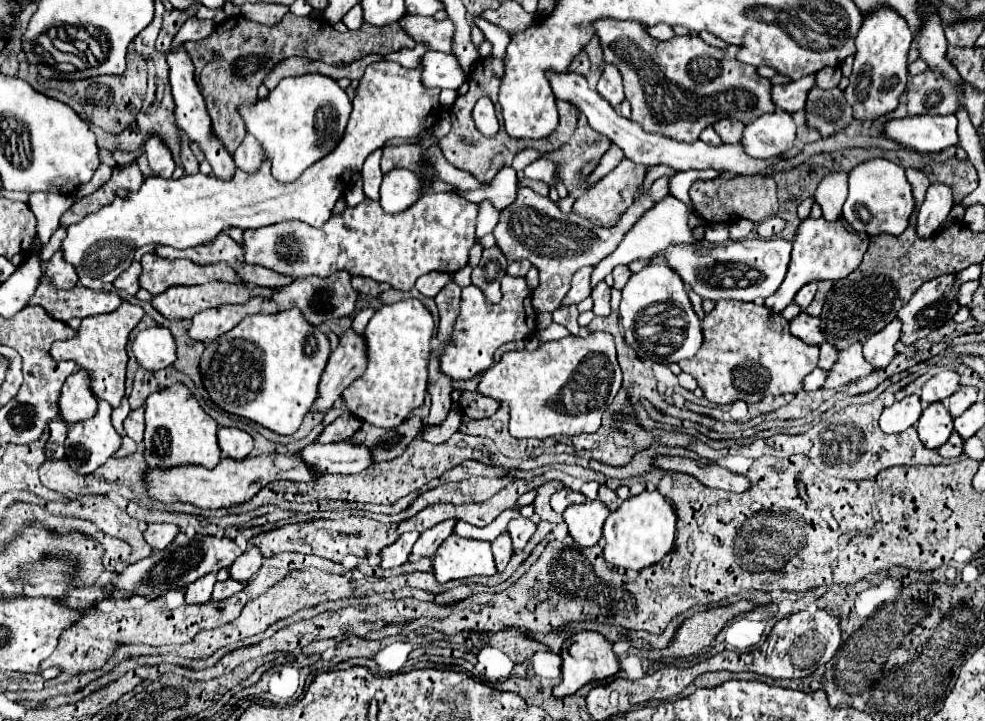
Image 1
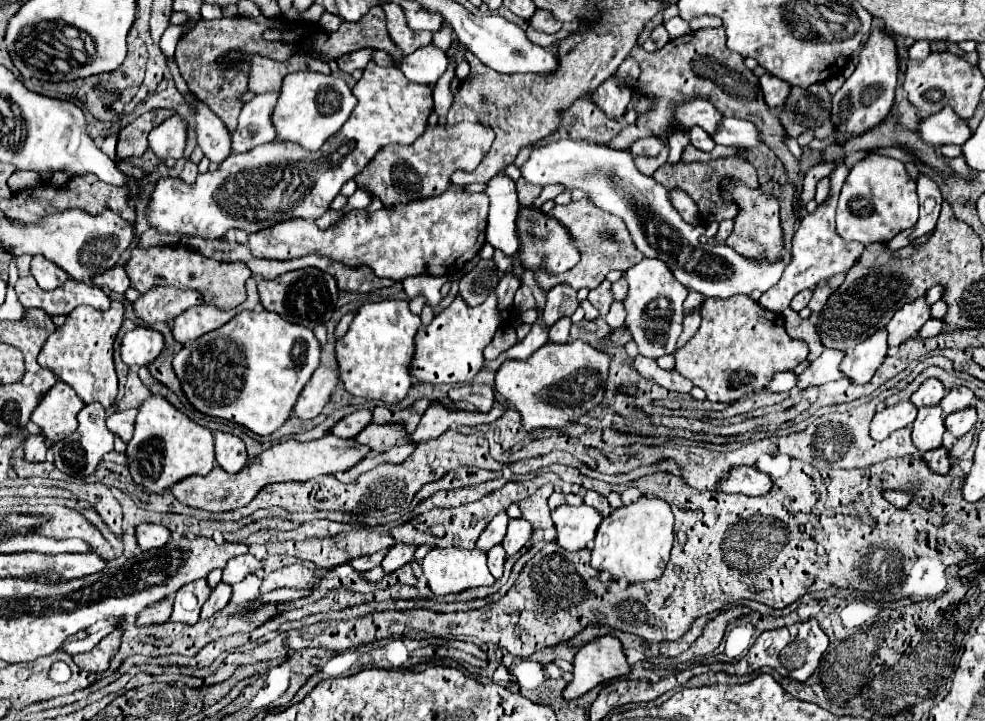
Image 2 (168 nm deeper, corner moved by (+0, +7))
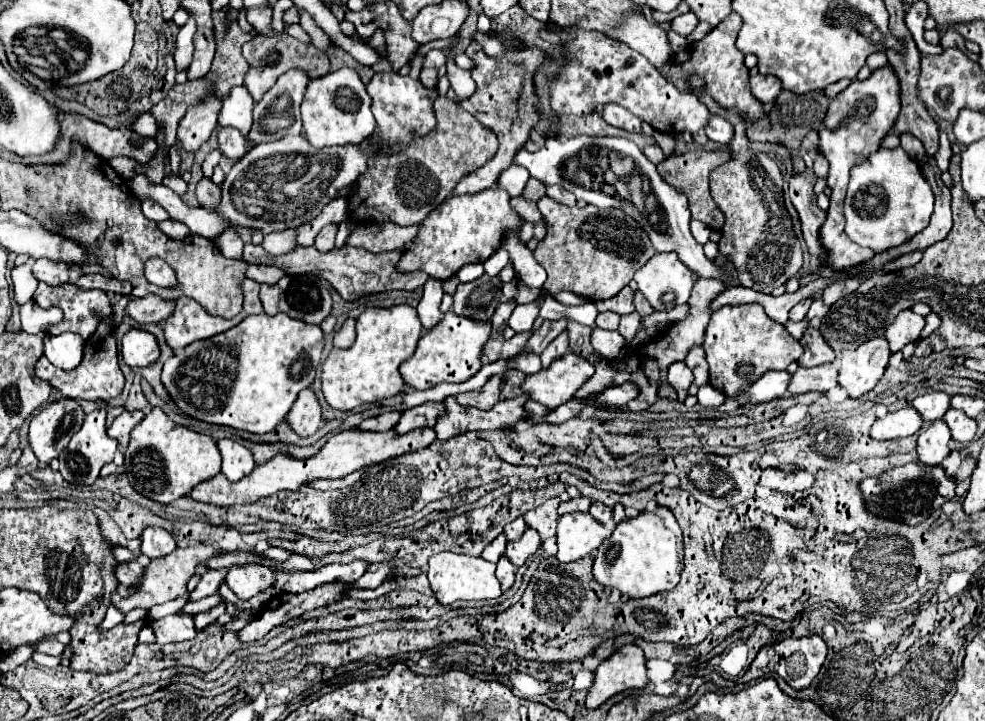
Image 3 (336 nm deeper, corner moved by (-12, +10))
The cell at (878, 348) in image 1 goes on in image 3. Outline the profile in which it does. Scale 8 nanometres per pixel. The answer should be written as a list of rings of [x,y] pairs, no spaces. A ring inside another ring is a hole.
[[[883,337],[865,341],[857,349],[841,351],[837,383],[849,393],[851,399],[863,397],[883,377],[889,355],[889,345]]]

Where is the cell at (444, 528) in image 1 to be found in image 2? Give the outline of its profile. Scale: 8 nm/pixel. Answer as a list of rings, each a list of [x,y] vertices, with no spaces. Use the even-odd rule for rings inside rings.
[[[397,544],[397,546],[393,546],[393,548],[389,550],[389,554],[385,556],[385,560],[383,560],[381,566],[383,566],[385,572],[393,572],[393,570],[397,570],[397,568],[401,568],[401,566],[413,562],[415,552],[417,552],[417,546]]]

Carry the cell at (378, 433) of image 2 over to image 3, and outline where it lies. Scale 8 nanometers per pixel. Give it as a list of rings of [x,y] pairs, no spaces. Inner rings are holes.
[[[425,403],[419,407],[407,409],[407,411],[403,411],[403,417],[397,423],[395,431],[397,433],[409,433],[413,429],[433,427],[443,413],[445,413],[445,403]]]

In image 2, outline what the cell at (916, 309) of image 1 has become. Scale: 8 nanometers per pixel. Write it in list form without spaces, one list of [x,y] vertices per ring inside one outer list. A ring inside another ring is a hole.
[[[925,296],[905,304],[901,310],[895,312],[891,322],[887,324],[889,346],[899,346],[909,338],[913,338],[929,318],[931,318],[931,306],[925,302]]]

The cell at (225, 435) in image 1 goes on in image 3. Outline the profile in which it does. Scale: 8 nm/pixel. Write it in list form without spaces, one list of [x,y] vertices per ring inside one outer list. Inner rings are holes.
[[[219,439],[217,447],[221,451],[221,473],[229,481],[239,481],[253,471],[255,461],[249,449],[231,439]]]

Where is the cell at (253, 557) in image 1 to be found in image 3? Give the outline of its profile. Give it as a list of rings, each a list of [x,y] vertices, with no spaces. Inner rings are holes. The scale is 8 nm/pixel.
[[[243,565],[231,567],[227,571],[225,583],[241,601],[249,601],[251,597],[271,587],[275,583],[275,575],[265,565]]]

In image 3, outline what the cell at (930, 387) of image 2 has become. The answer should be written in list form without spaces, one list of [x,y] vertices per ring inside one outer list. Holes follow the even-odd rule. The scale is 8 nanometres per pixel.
[[[931,391],[927,395],[917,397],[911,405],[923,417],[925,423],[933,423],[945,415],[945,411],[949,409],[949,399],[951,397],[941,391]]]

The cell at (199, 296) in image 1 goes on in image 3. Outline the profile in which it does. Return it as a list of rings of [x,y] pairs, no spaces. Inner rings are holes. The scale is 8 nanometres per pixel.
[[[145,295],[141,299],[131,299],[125,307],[127,315],[137,323],[161,323],[175,307],[175,301],[163,301],[157,295]]]

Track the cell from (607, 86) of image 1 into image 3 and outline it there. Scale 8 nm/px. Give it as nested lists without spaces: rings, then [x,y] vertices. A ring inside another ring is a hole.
[[[615,103],[607,105],[601,111],[601,115],[613,127],[619,127],[619,129],[625,129],[625,131],[631,131],[631,133],[641,133],[641,119],[637,119],[633,113],[629,113],[627,109],[623,109]]]

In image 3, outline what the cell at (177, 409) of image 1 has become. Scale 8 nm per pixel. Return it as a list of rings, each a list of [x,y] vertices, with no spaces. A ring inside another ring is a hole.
[[[153,407],[133,429],[125,449],[125,475],[129,477],[131,487],[143,497],[163,505],[189,495],[195,485],[215,477],[219,471],[221,453],[217,443],[207,435],[175,425],[159,407]]]

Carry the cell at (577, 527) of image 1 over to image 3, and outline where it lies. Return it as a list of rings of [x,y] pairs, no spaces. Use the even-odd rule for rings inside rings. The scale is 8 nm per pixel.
[[[569,513],[559,517],[557,525],[557,559],[571,563],[591,555],[611,535],[589,513]]]

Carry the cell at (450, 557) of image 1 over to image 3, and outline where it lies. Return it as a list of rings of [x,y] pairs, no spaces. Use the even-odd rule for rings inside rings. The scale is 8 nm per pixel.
[[[437,553],[429,559],[427,571],[431,589],[435,599],[441,605],[451,605],[453,601],[479,601],[479,599],[495,599],[501,595],[499,581],[495,577],[495,563],[485,561],[483,557],[467,557],[457,553]]]

